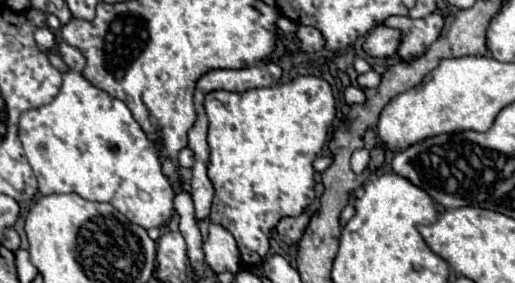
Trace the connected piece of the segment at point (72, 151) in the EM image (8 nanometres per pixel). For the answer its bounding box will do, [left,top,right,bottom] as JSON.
[19,42,173,228]

